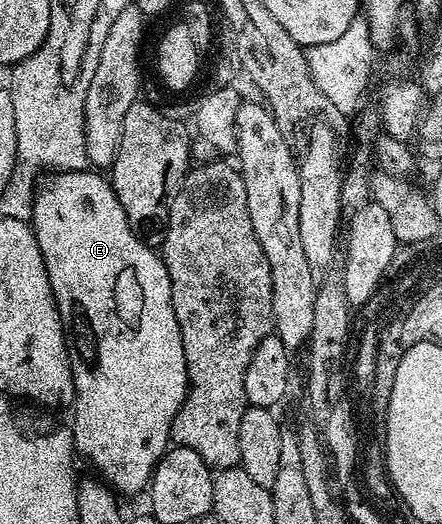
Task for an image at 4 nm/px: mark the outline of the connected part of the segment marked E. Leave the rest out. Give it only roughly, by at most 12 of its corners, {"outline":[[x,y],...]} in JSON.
{"outline":[[57,171],[32,232],[75,454],[151,484],[188,396],[164,260],[111,182]]}

